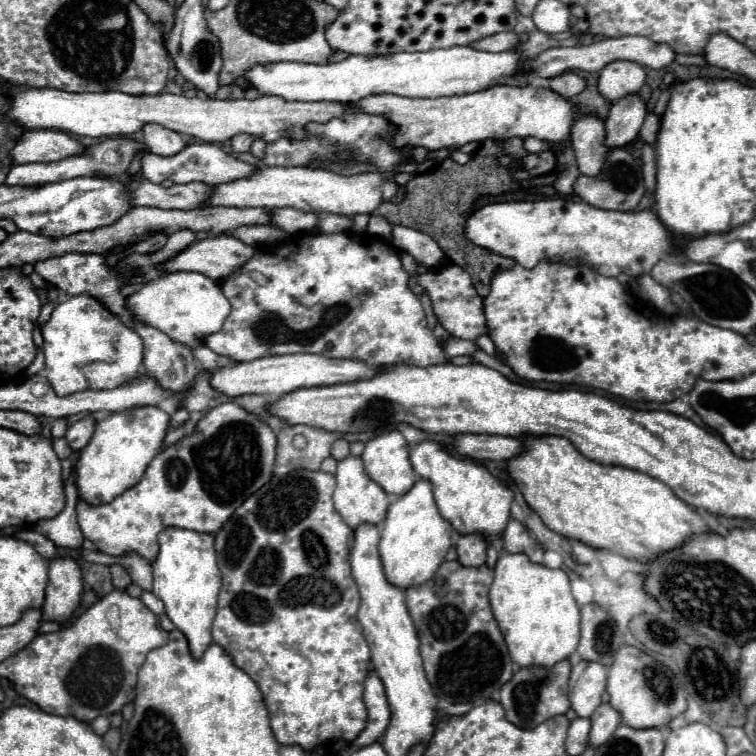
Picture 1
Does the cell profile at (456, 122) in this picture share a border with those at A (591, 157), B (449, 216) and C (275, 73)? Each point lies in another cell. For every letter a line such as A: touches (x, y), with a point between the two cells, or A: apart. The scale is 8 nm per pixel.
A: touches (570, 129)
B: touches (514, 137)
C: touches (429, 97)

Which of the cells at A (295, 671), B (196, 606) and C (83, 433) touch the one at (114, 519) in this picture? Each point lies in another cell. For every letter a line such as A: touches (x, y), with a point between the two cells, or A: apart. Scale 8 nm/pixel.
A: touches (241, 504)
B: touches (176, 527)
C: apart

